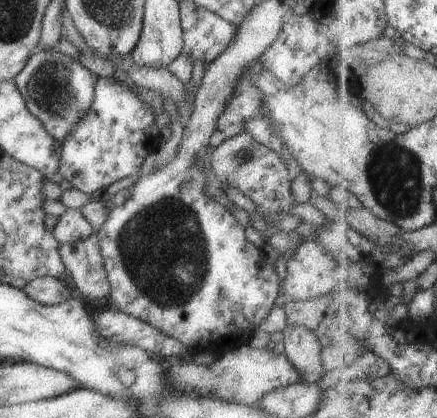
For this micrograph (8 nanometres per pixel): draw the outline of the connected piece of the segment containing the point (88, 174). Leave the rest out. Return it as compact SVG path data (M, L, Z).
M97 77L94 98L87 113L70 129L58 149L57 172L72 188L100 195L109 185L140 171L145 157L156 152L161 137L149 105L113 77Z

